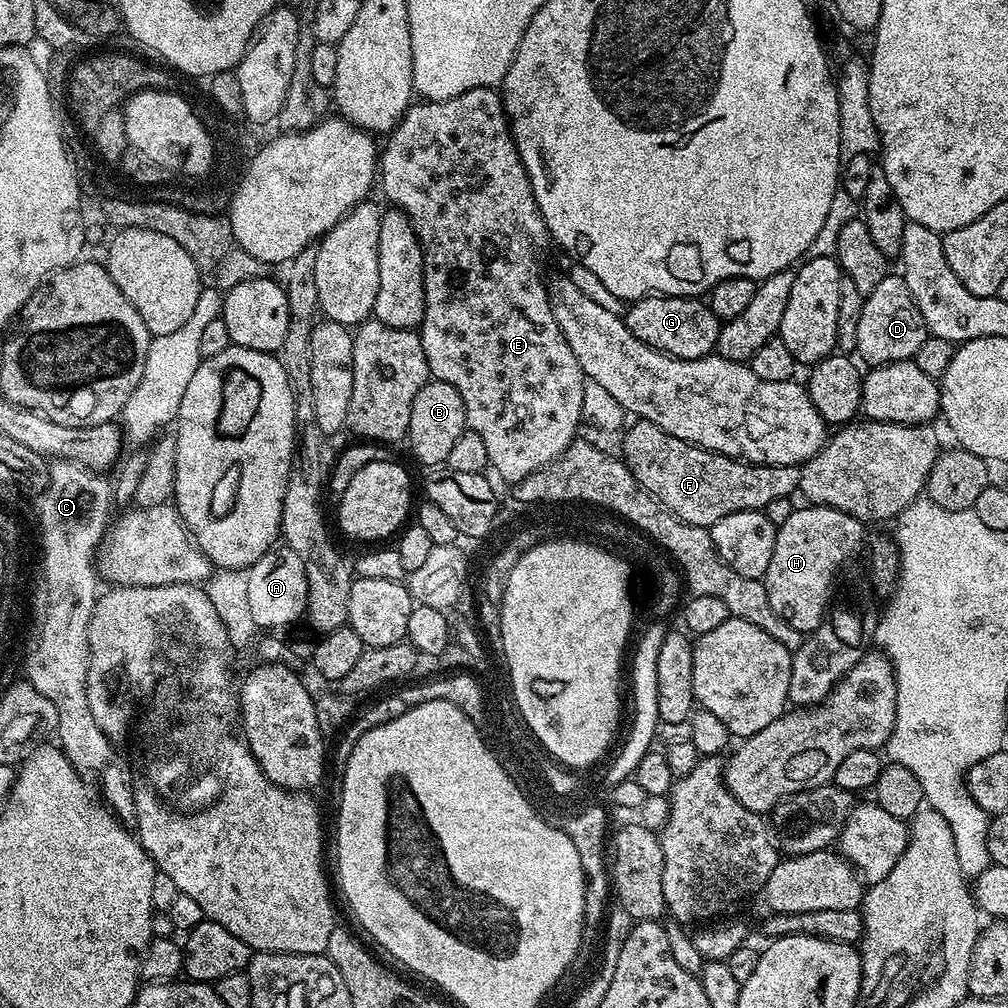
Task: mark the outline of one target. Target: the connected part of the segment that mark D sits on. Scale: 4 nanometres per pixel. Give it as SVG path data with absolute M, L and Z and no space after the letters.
M890 274L886 278L882 278L882 283L869 296L864 297L862 315L858 318L856 352L861 361L863 361L862 359L865 360L865 365L875 366L877 364L893 364L899 360L911 360L915 357L918 346L922 346L922 342L926 342L928 336L929 333L923 321L922 313L915 305L914 298L911 297L910 289L902 275Z

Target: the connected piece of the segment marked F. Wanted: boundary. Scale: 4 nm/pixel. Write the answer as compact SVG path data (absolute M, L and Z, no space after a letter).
M633 419L623 429L624 441L620 448L624 465L634 474L636 481L645 488L651 496L658 498L662 506L666 506L678 519L687 524L711 529L718 518L726 518L726 514L739 512L758 512L774 502L774 498L792 496L800 487L800 468L794 464L749 464L743 460L735 460L733 456L724 456L721 452L711 452L699 448L696 444L686 442L682 438L674 438L666 434L654 422Z

